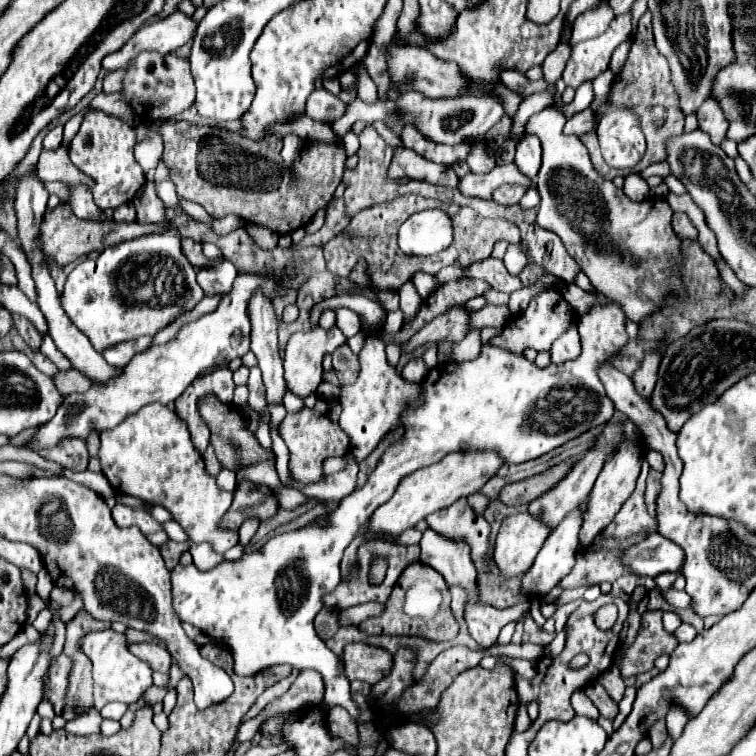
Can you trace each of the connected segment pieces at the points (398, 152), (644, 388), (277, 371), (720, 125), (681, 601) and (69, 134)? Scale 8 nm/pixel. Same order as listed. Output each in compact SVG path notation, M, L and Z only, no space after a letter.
M394 148L394 158L388 168L388 174L390 174L388 178L392 180L400 176L410 176L416 180L426 180L430 184L442 184L450 188L458 186L456 172L452 168L438 166L410 148Z
M646 354L646 358L642 360L638 372L632 376L632 380L636 382L636 390L640 390L640 394L650 396L656 384L656 374L658 374L658 364L660 364L660 354Z
M256 290L250 298L250 322L252 322L252 352L258 358L258 368L262 370L266 386L266 402L282 404L286 394L286 382L282 378L282 358L278 354L278 316L274 302L264 298Z
M710 98L708 102L704 102L704 106L700 106L700 112L696 112L698 116L698 124L700 130L704 130L706 134L710 134L714 144L720 144L726 138L728 132L728 120L722 112L722 106L718 100Z
M660 590L660 594L666 598L666 602L670 604L670 606L674 606L676 610L680 610L680 608L686 608L686 606L692 606L692 602L690 602L690 596L686 594L686 592L678 592L678 590Z
M83 110L74 117L72 117L65 125L63 130L63 139L62 145L68 146L74 136L77 134L81 121L83 120L84 115L87 110Z

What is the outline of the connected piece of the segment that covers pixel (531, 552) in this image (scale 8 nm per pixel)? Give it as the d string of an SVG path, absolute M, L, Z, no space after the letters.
M528 512L508 516L498 530L492 554L500 574L504 578L524 574L532 566L548 534L550 530Z

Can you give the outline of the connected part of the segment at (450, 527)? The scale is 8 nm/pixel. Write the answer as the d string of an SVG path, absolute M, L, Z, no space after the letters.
M460 498L450 508L434 512L426 518L430 528L448 536L448 538L462 538L472 548L474 566L484 570L482 556L488 552L488 534L490 524L484 520L482 514L474 512L466 498Z

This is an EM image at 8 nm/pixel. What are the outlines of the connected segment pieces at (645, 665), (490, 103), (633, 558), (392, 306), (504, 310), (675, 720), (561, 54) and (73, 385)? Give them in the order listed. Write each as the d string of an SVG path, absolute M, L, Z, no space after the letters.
M646 610L642 614L642 626L634 644L626 650L620 672L622 676L636 676L654 668L654 660L660 654L670 654L678 646L678 638L664 630L662 610Z
M404 94L396 100L376 102L376 104L366 104L356 96L350 102L346 114L336 120L331 127L338 136L344 136L358 120L366 124L372 124L374 120L382 120L392 132L400 134L402 124L412 122L414 116L416 116L416 124L424 134L428 134L428 138L444 144L460 144L460 142L482 140L488 134L488 130L504 118L504 104L498 98L498 94L462 96L462 98L448 98L448 100L428 100L422 94Z
M654 532L628 548L624 562L640 576L658 576L662 572L680 572L686 560L684 550L670 538Z
M388 290L388 292L378 292L378 300L384 304L386 310L398 310L398 302L400 302L400 296L398 296L398 290Z
M484 306L482 310L474 312L470 318L470 328L504 328L506 322L512 318L508 306Z
M674 708L674 710L668 712L666 726L668 726L668 734L670 734L672 740L676 740L682 734L682 730L684 730L688 720L690 720L688 714L684 714L684 710L680 710L680 708Z
M560 42L557 48L550 52L542 64L543 78L546 82L556 82L566 66L566 60L570 58L570 43Z
M58 370L54 374L54 386L58 388L60 394L70 394L70 392L84 392L88 386L92 386L92 380L84 376L80 370Z

